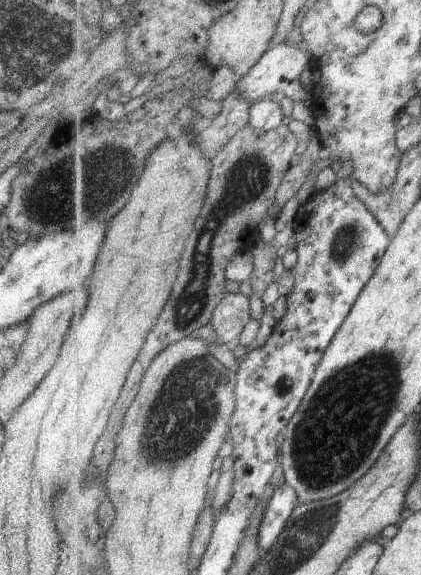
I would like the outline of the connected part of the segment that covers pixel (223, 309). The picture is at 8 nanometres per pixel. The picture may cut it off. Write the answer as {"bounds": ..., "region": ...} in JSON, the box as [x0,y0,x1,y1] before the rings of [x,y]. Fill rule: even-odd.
{"bounds":[210,293,251,346],"region":[[[229,293],[220,306],[215,308],[215,314],[211,318],[210,325],[216,333],[216,342],[228,346],[241,336],[249,320],[251,320],[249,298],[241,293]]]}

